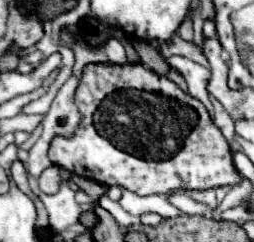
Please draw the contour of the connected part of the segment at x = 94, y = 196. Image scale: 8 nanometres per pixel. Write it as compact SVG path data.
M73 175L71 179L77 183L77 187L79 187L81 191L85 191L85 193L91 197L91 201L99 201L99 199L107 193L107 187L105 187L105 185L95 183L95 181L91 181L91 179L85 179L85 177L79 177L79 175Z

